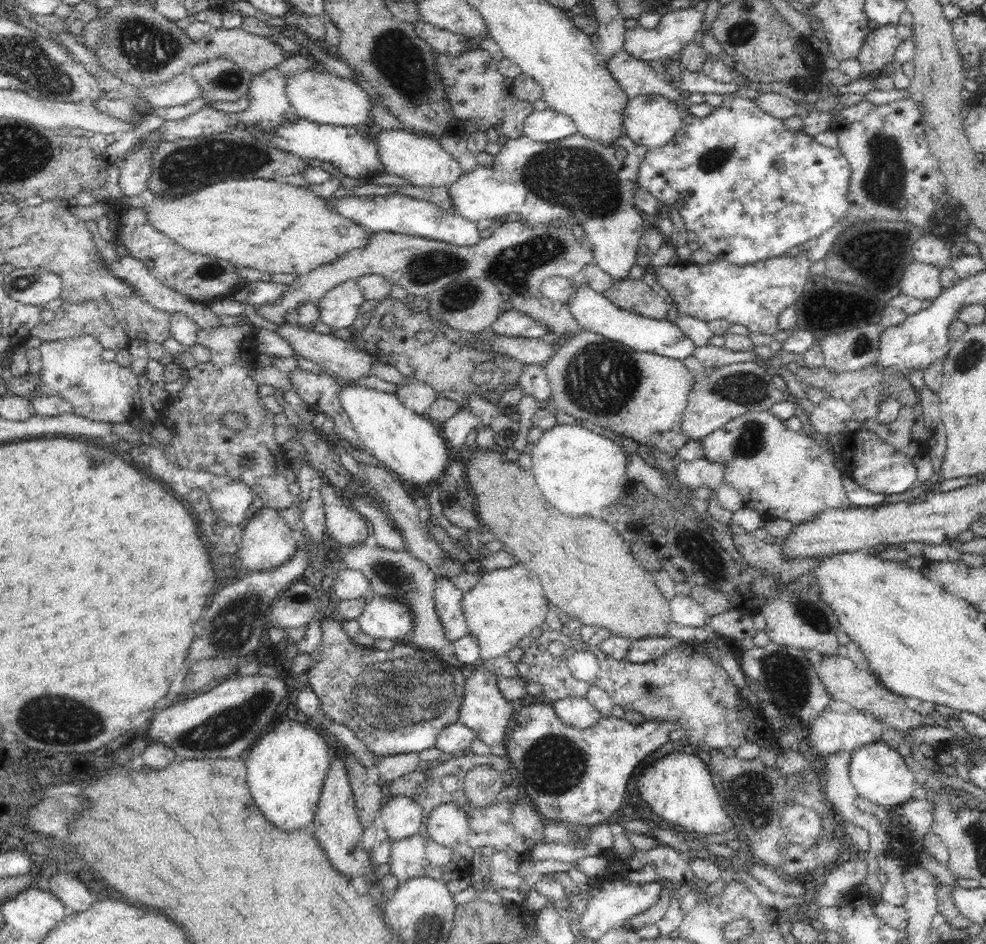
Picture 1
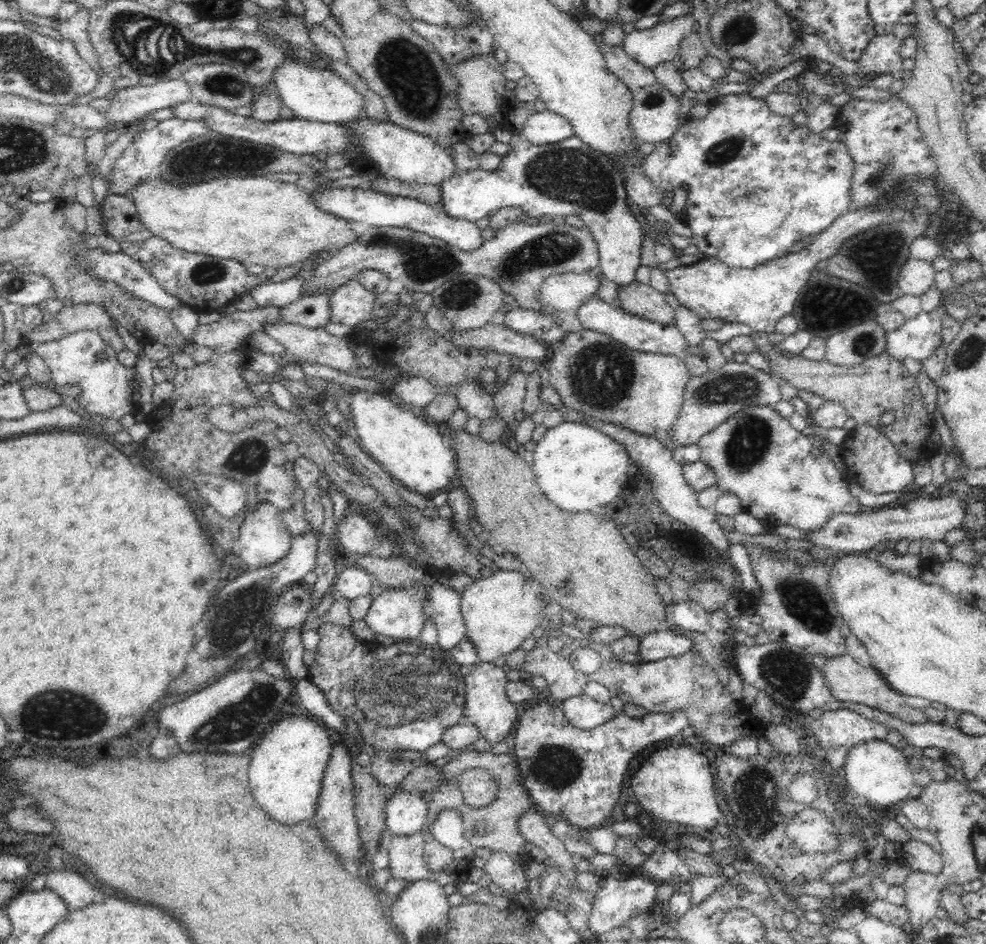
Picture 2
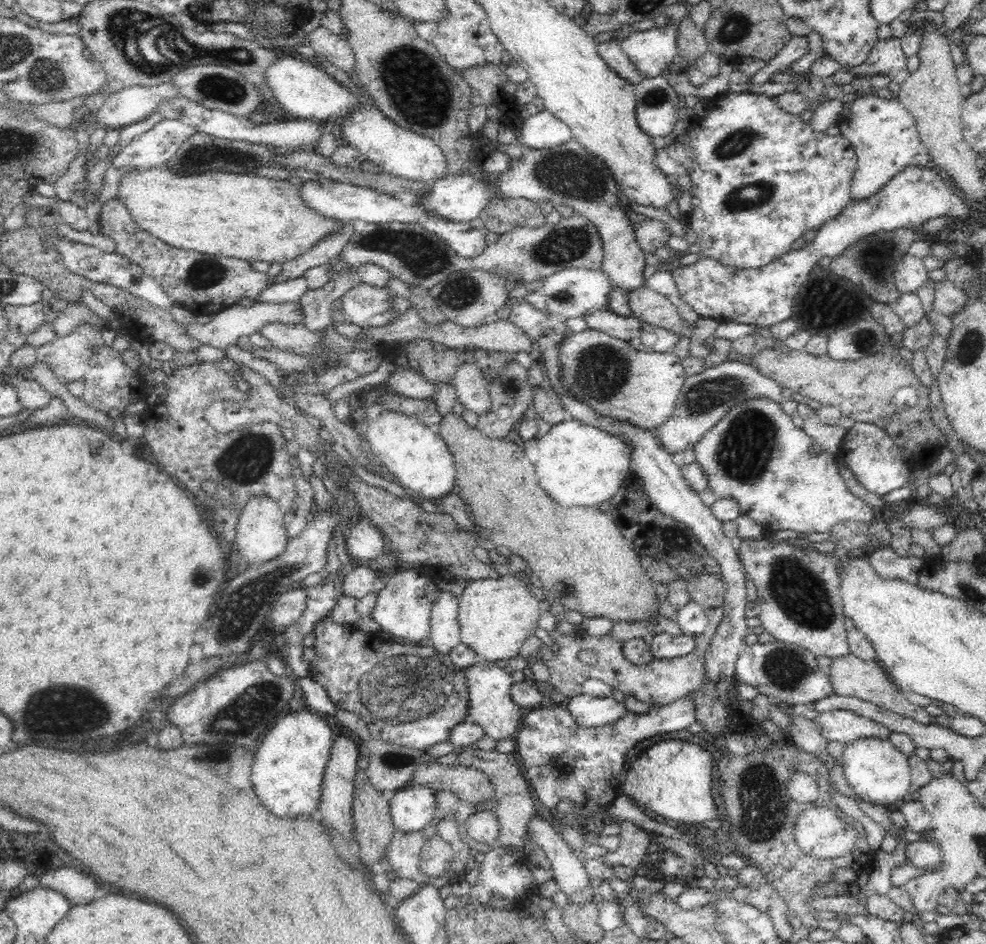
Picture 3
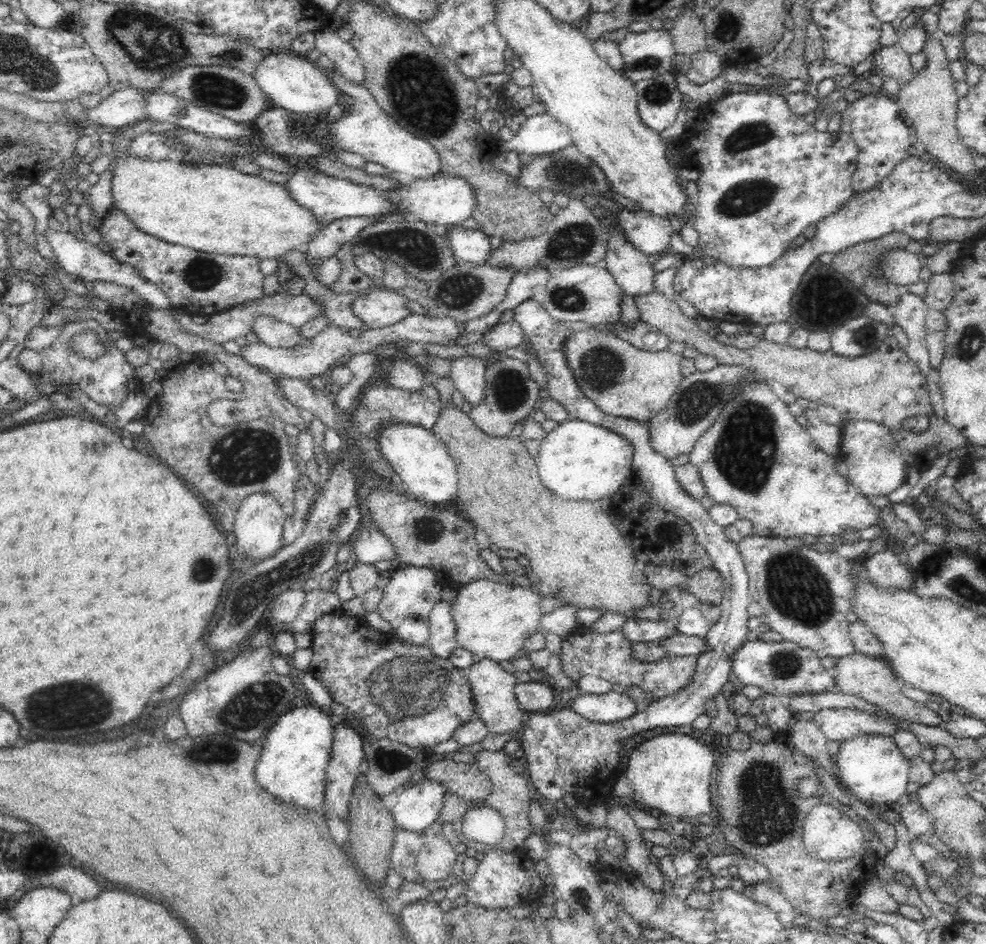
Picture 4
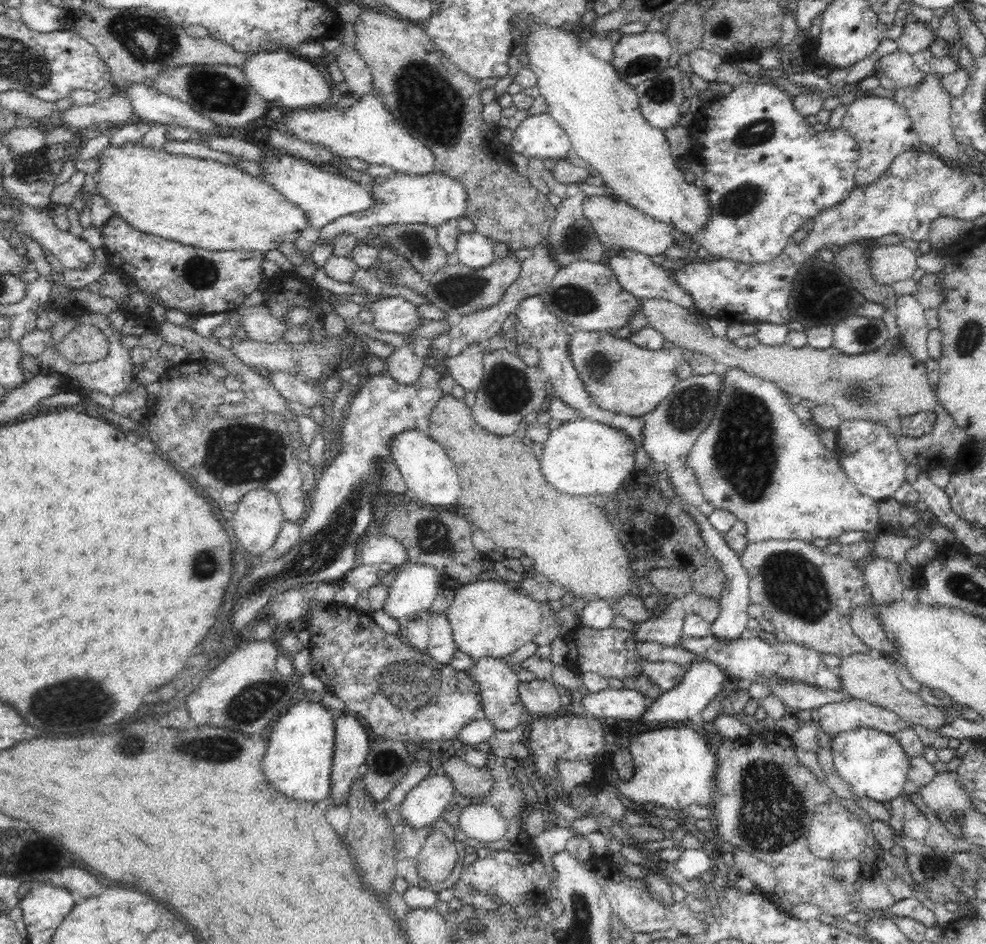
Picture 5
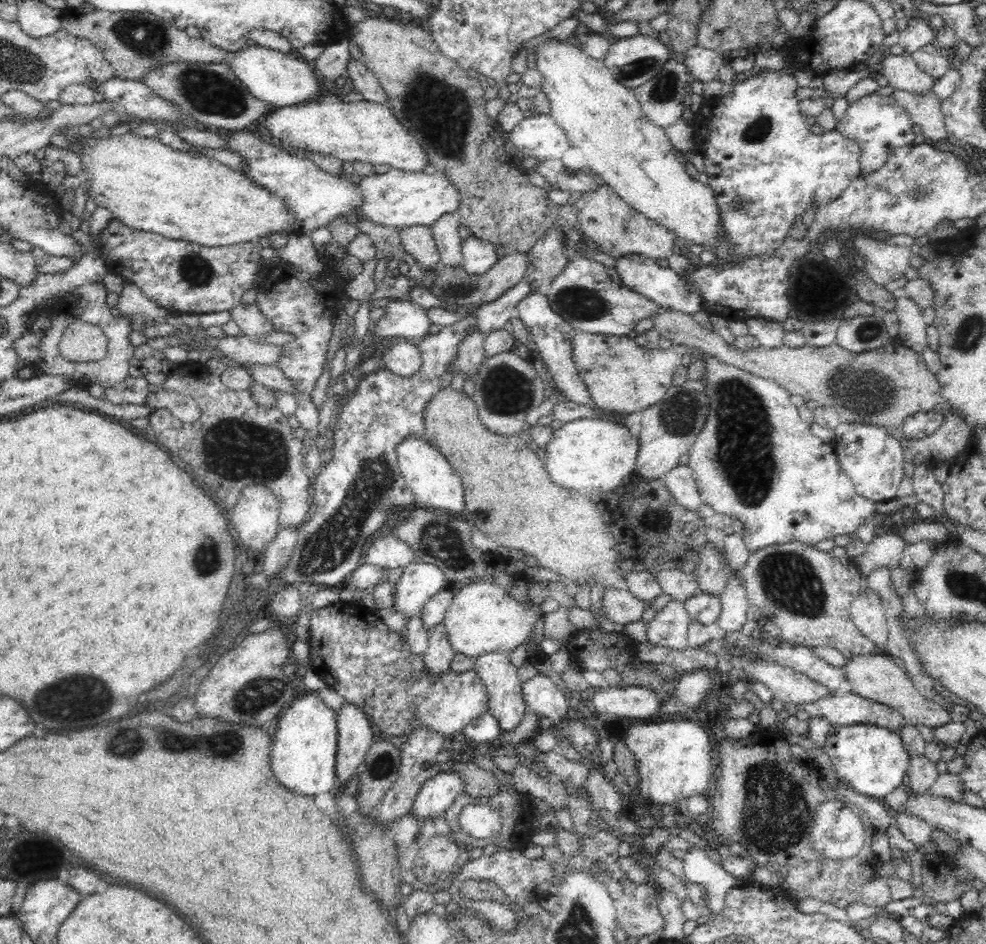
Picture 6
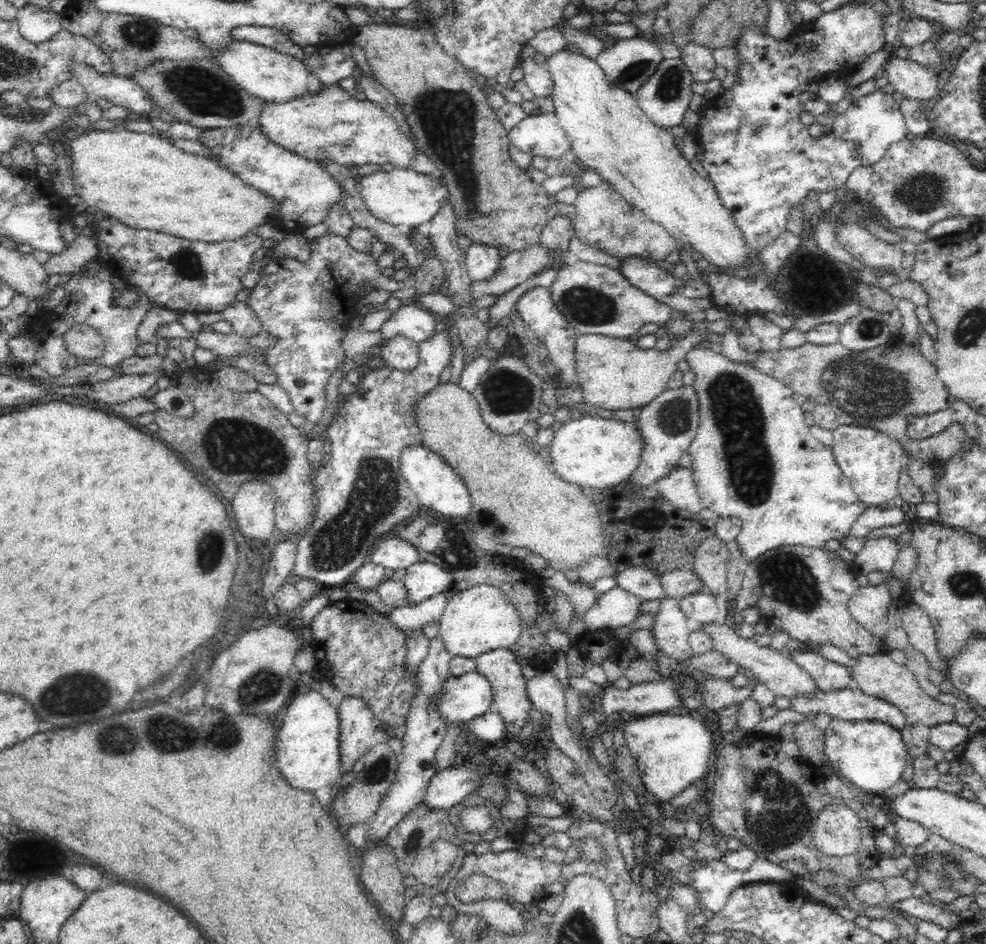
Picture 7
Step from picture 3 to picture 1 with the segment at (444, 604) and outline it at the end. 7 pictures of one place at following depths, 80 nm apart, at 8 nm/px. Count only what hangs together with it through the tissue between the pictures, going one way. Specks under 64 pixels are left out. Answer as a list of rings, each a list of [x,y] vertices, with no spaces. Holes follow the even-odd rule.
[[[437,577],[434,588],[436,613],[442,622],[444,633],[450,643],[469,633],[466,615],[462,608],[462,598],[465,592],[446,577]]]

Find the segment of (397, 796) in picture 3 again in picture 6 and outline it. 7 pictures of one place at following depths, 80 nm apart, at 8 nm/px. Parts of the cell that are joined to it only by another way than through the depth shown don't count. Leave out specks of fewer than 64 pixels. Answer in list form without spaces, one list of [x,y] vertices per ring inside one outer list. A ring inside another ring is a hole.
[[[439,771],[421,784],[409,814],[420,821],[443,816],[462,792],[463,782],[457,772]]]

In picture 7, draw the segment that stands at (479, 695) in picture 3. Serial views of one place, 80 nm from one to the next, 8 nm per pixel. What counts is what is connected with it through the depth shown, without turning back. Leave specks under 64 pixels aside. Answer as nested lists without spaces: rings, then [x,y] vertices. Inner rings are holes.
[[[506,648],[490,650],[490,652],[475,658],[475,670],[486,677],[486,680],[491,684],[491,689],[494,691],[494,700],[489,710],[503,718],[507,735],[513,737],[518,736],[519,730],[528,720],[528,712],[533,708],[526,688],[527,682],[522,675],[522,666],[516,661],[515,657],[516,655]]]

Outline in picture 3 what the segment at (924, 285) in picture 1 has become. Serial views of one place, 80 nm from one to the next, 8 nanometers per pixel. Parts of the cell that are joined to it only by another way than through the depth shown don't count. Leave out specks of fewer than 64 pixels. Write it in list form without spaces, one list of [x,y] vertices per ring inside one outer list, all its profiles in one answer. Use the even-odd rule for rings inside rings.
[[[904,254],[896,260],[892,275],[901,294],[916,293],[918,288],[930,280],[924,261],[910,254]]]

